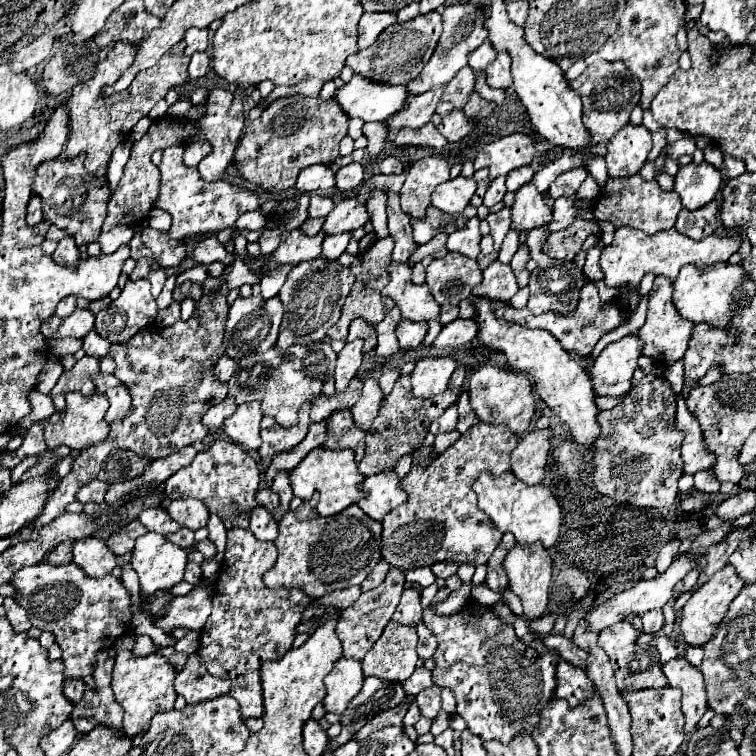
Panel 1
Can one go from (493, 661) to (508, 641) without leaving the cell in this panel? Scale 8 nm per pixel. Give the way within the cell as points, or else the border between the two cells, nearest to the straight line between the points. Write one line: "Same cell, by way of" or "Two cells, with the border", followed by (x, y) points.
Same cell, by way of (492, 646)

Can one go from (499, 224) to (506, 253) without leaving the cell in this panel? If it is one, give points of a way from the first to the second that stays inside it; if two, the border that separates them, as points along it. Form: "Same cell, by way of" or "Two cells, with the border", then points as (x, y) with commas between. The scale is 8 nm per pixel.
Two cells, with the border (498, 253), (499, 249), (501, 248), (502, 242), (506, 237), (506, 234), (508, 234), (508, 232), (511, 229)

